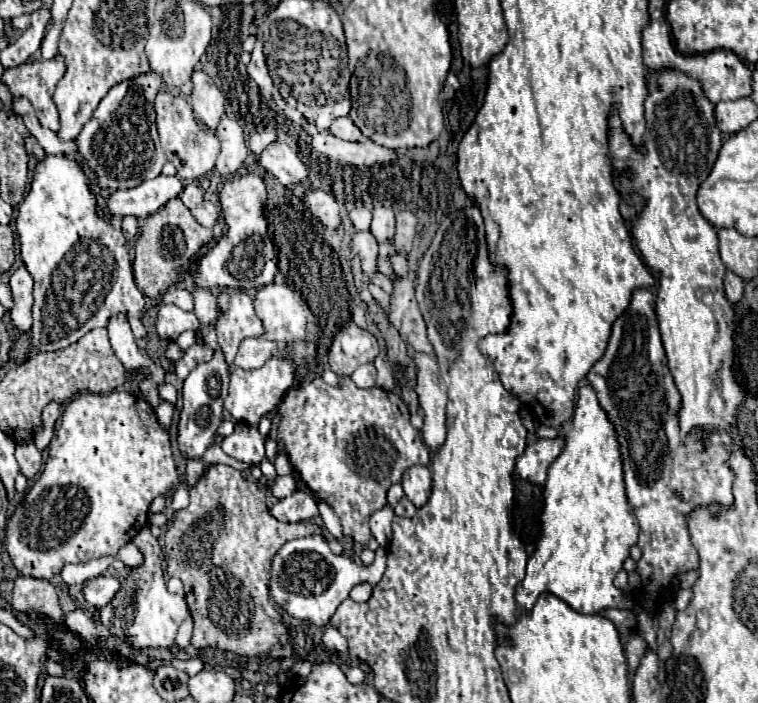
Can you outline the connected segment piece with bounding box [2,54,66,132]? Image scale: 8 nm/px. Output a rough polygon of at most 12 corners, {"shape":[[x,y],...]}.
{"shape":[[66,58],[26,60],[4,70],[14,98],[28,98],[40,126],[58,132],[52,94]]}

